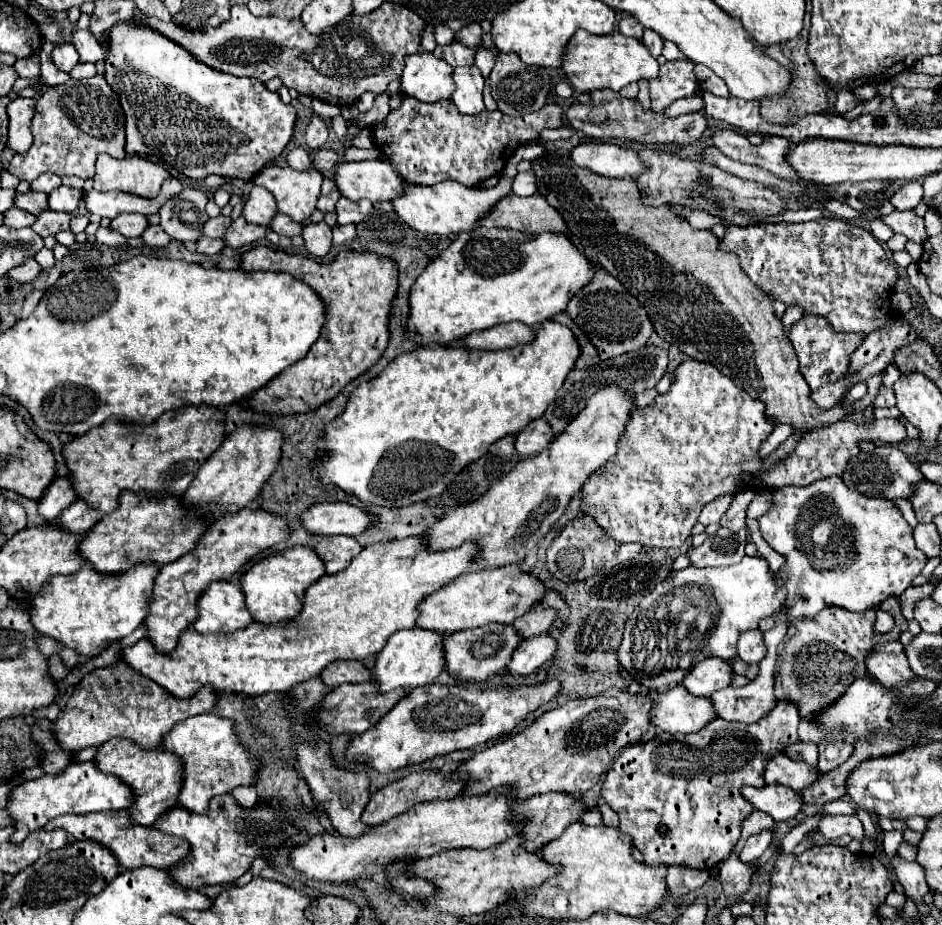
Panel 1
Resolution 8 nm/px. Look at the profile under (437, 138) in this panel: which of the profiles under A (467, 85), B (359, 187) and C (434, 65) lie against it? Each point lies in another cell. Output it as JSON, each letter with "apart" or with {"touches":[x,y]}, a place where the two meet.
{"A":{"touches":[462,113]},"B":{"touches":[393,168]},"C":{"touches":[425,102]}}

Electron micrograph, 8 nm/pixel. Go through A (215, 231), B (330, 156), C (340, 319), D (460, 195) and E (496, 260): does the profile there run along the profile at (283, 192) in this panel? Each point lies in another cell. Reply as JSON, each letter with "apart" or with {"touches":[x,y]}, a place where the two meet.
{"A":"apart","B":{"touches":[318,170]},"C":"apart","D":"apart","E":"apart"}

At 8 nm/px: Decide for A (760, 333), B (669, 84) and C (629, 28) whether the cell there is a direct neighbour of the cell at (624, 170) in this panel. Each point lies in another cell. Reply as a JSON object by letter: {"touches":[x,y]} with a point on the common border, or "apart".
{"A":{"touches":[596,173]},"B":"apart","C":"apart"}

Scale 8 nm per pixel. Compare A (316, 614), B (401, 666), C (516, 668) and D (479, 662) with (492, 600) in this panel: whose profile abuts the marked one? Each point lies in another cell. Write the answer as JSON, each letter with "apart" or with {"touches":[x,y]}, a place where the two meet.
{"A":{"touches":[437,590]},"B":{"touches":[431,629]},"C":"apart","D":{"touches":[479,626]}}

